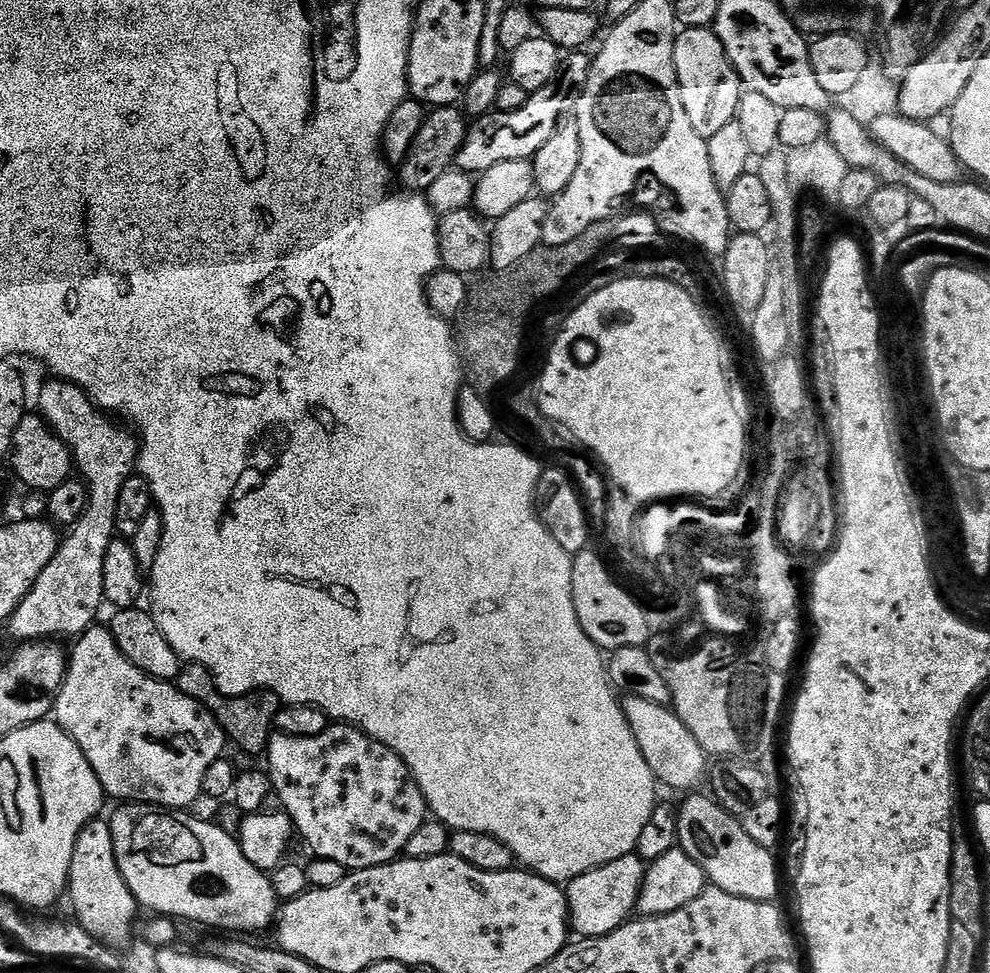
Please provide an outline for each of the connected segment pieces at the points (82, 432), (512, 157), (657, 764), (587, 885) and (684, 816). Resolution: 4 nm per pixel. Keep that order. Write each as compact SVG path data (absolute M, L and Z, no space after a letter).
M48 378L48 381L40 388L38 412L43 416L44 421L52 427L52 432L58 434L58 438L62 438L62 442L66 442L66 446L72 451L72 463L75 471L82 477L88 490L88 505L84 513L81 514L79 522L75 524L75 531L115 533L114 513L118 511L118 494L122 491L126 478L133 476L138 468L140 446L137 437L123 423L113 419L109 413L100 411L78 385L71 384L68 380Z
M572 50L560 61L557 72L546 87L531 93L522 106L522 110L513 112L497 112L479 117L469 127L468 137L462 142L462 150L458 150L455 167L464 172L482 174L490 170L490 166L498 166L498 162L514 162L515 160L531 160L550 142L550 134L558 126L564 115L573 111L574 105L588 81L588 71L592 69L589 53L584 50Z
M625 695L622 707L626 714L626 722L630 722L630 730L634 730L634 738L642 750L642 758L646 758L646 766L656 775L657 781L668 788L677 788L683 794L691 793L700 783L705 783L706 773L710 768L709 757L698 746L698 740L690 730L686 730L686 722L678 718L667 704L646 702L646 698Z
M633 854L618 858L606 866L598 866L586 874L578 874L578 878L567 881L564 897L568 903L568 923L571 931L580 938L605 936L633 919L644 885L645 871L645 861Z
M692 794L687 797L688 800L684 805L679 805L678 808L678 838L680 839L679 847L686 854L690 854L690 858L694 858L694 862L698 862L698 866L702 866L704 871L705 881L713 888L721 888L726 890L726 894L738 894L738 898L750 898L751 900L767 900L769 902L775 901L777 898L776 891L780 888L780 876L776 873L776 860L769 849L758 846L758 842L754 842L754 838L750 838L750 834L746 834L743 823L737 817L729 814L721 804L717 804L715 800L712 799L711 795L704 794L704 796L696 796L700 794Z

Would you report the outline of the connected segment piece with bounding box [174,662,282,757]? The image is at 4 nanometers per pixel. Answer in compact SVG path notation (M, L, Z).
M185 663L180 669L180 675L174 681L182 694L194 698L203 708L208 708L214 718L222 726L225 737L232 740L244 752L252 756L263 757L268 751L268 740L274 735L272 723L282 706L279 696L267 690L257 690L247 696L223 696L218 686L212 680L212 674L206 666L201 664Z

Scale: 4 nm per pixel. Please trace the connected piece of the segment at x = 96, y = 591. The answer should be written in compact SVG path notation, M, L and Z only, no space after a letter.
M65 539L54 554L50 566L42 570L38 582L22 598L18 610L8 621L6 631L16 642L35 642L60 638L56 636L79 637L97 623L96 615L100 612L100 604L105 603L102 574L106 562L108 540L68 540Z

